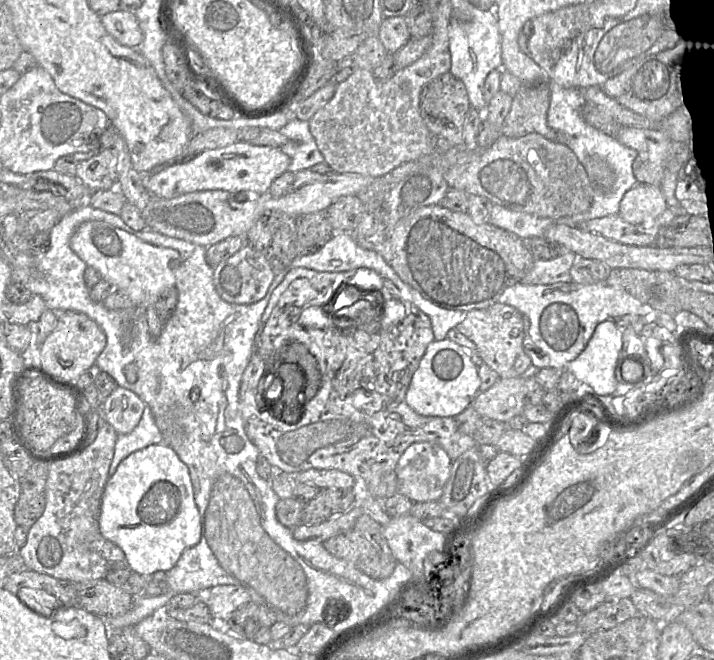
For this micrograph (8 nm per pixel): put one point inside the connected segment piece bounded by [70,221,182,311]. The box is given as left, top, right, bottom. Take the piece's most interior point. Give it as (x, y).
(143, 271)

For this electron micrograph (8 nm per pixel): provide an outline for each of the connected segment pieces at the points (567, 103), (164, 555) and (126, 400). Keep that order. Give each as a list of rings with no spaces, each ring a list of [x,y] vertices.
[[[553,81],[548,82],[550,87],[550,107],[547,116],[549,127],[567,136],[566,146],[575,153],[585,168],[587,168],[587,161],[591,157],[598,156],[606,161],[615,174],[615,182],[609,191],[603,191],[594,185],[592,206],[587,211],[572,216],[584,216],[588,221],[619,214],[620,203],[624,194],[638,183],[633,172],[633,163],[638,155],[637,151],[621,143],[617,137],[604,133],[584,120],[581,110],[586,100],[582,89],[566,88]]]
[[[163,443],[131,453],[106,482],[98,524],[101,535],[122,549],[133,572],[169,571],[183,551],[201,538],[200,514],[188,467]]]
[[[117,386],[102,400],[101,413],[115,432],[130,433],[139,423],[145,409],[144,401],[133,391]]]

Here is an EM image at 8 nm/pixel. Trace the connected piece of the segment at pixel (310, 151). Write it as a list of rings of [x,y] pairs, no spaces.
[[[291,117],[279,131],[288,139],[288,142],[280,147],[291,159],[288,172],[295,174],[324,163],[324,156],[310,132],[309,121]]]

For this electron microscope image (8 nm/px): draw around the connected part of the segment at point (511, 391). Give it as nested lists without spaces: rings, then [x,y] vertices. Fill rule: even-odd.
[[[521,377],[499,379],[485,392],[479,392],[471,406],[483,419],[507,423],[524,409],[525,380]]]

